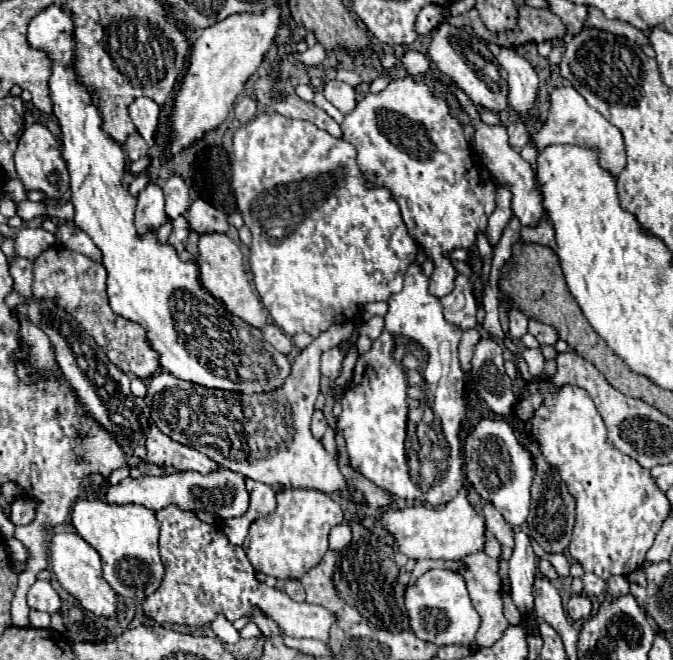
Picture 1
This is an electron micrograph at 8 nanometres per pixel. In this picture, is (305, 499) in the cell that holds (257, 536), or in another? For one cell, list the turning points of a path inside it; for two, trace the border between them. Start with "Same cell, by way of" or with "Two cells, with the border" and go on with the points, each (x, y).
Same cell, by way of (257, 541), (296, 528)

